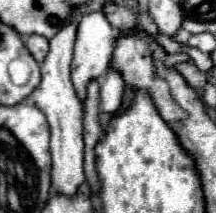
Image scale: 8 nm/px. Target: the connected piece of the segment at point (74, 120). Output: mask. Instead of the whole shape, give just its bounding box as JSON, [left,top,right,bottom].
[31,19,85,195]

